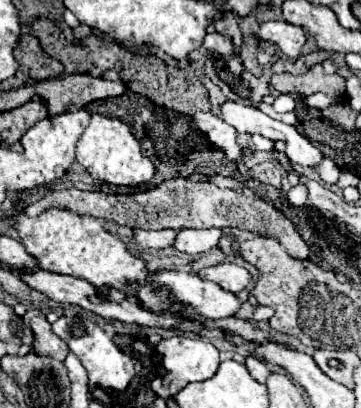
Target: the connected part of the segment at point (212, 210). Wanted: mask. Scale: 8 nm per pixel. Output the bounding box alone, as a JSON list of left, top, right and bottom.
[24,179,310,259]

